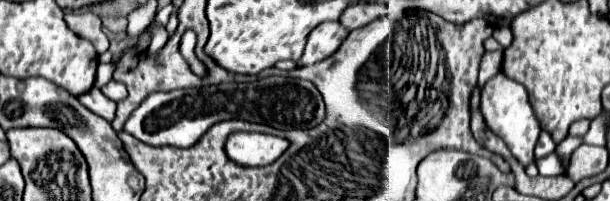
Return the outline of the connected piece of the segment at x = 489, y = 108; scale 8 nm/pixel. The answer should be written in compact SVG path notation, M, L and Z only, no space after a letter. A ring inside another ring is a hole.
M498 73L484 85L480 107L482 107L482 115L486 119L486 125L498 137L504 139L504 143L508 145L512 155L522 165L532 163L534 161L534 147L536 147L536 141L538 141L538 135L540 135L540 125L538 125L538 121L534 117L534 111L530 107L526 89L520 83L508 79L504 73Z

